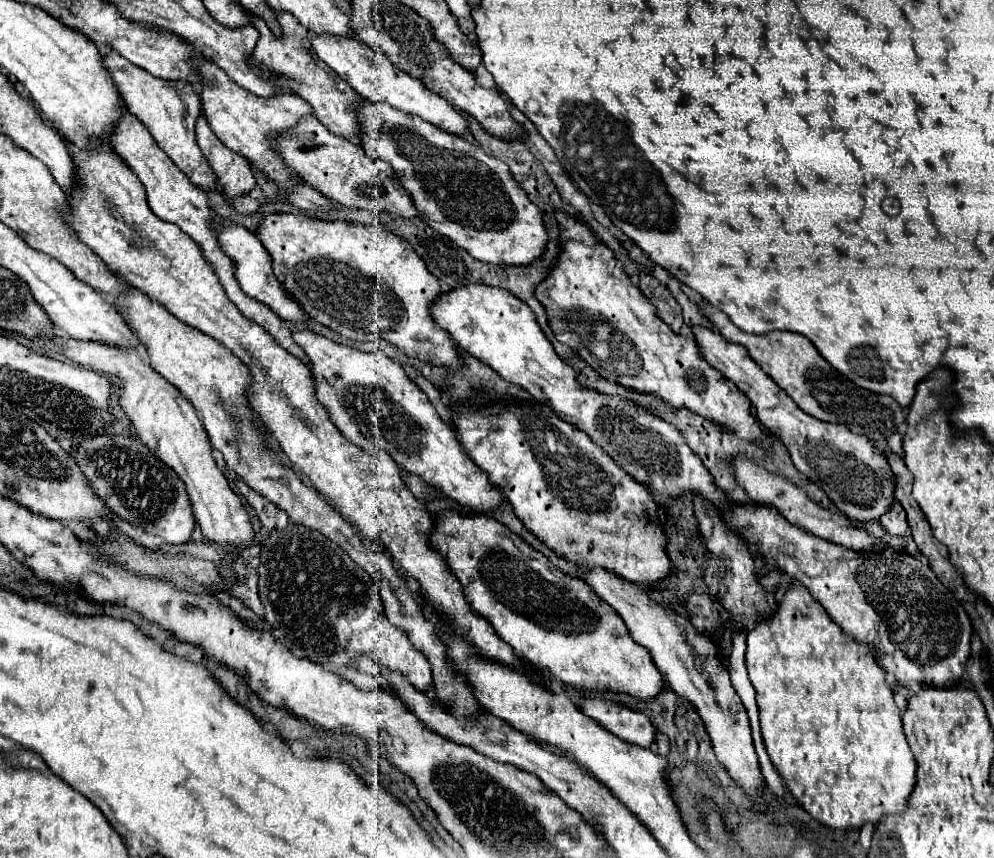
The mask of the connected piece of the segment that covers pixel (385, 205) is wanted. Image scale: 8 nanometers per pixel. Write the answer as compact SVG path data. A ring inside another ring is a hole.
M302 117L300 125L278 141L284 163L296 171L310 187L320 191L334 203L352 209L384 209L400 217L418 217L410 193L400 185L394 169L384 161L370 159L358 143L332 135L316 117Z

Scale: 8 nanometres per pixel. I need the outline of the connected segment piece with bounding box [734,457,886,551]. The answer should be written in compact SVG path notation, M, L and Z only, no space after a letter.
M740 457L734 461L734 473L738 483L746 489L746 493L758 503L758 505L774 505L792 525L814 533L816 537L822 537L826 541L838 543L842 547L854 549L854 551L880 551L886 549L884 543L878 543L868 531L854 527L842 513L830 513L826 509L822 509L816 501L812 501L800 487L794 487L792 483L788 483L784 477L780 475L772 475L760 467L756 467L752 461Z

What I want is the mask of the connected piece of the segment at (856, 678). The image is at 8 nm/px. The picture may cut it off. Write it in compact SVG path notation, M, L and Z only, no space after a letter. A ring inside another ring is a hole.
M794 583L792 589L788 593L784 593L784 597L778 603L776 613L770 617L772 621L768 623L758 623L752 631L748 631L748 649L746 649L746 667L748 667L748 675L750 681L756 689L756 703L758 703L758 711L760 711L760 731L762 731L762 739L766 745L766 751L772 759L772 765L776 767L776 771L780 773L780 777L786 781L786 787L790 791L790 795L798 801L798 805L812 815L812 819L820 821L822 825L830 827L830 829L860 829L866 823L878 825L880 817L886 817L890 813L904 813L908 809L908 795L912 795L914 789L914 773L916 773L916 759L910 753L910 747L906 743L904 731L902 731L902 717L900 717L900 709L894 703L892 697L892 689L886 685L884 681L884 671L878 667L872 649L868 649L866 645L854 641L852 637L844 635L844 631L830 621L830 617L826 615L824 607L814 601L808 593L808 589L800 583Z

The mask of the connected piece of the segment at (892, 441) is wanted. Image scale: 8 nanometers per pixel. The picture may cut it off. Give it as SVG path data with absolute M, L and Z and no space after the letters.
M896 431L894 435L891 435L887 439L887 448L892 452L896 453L896 455L903 457L903 446L902 446L903 434Z

